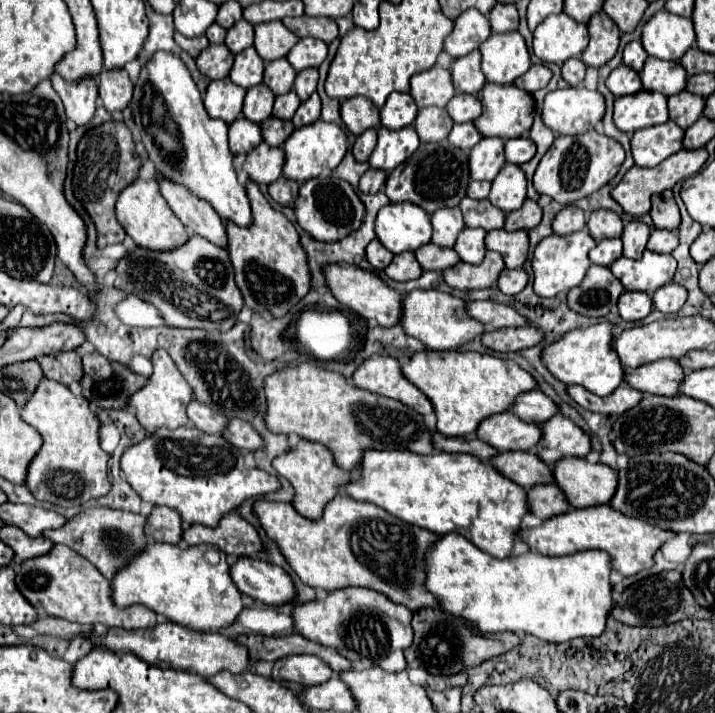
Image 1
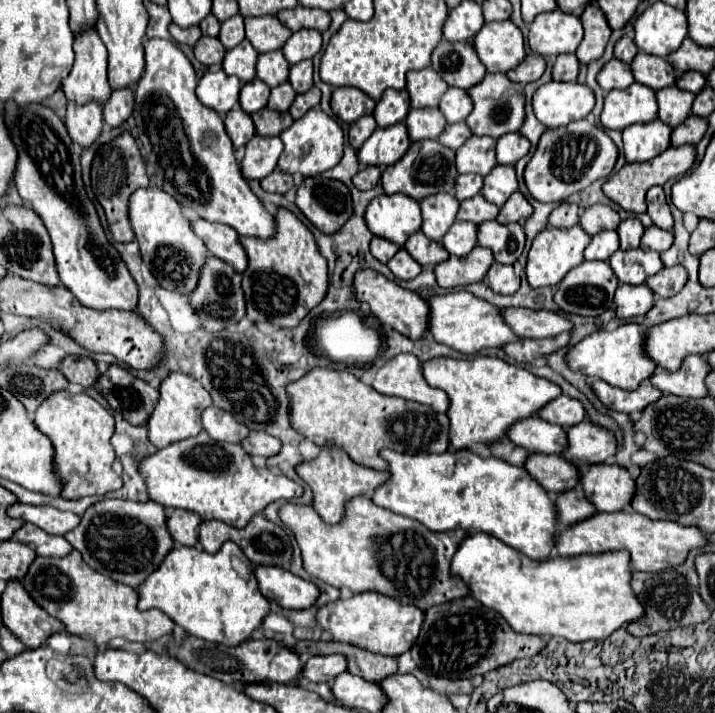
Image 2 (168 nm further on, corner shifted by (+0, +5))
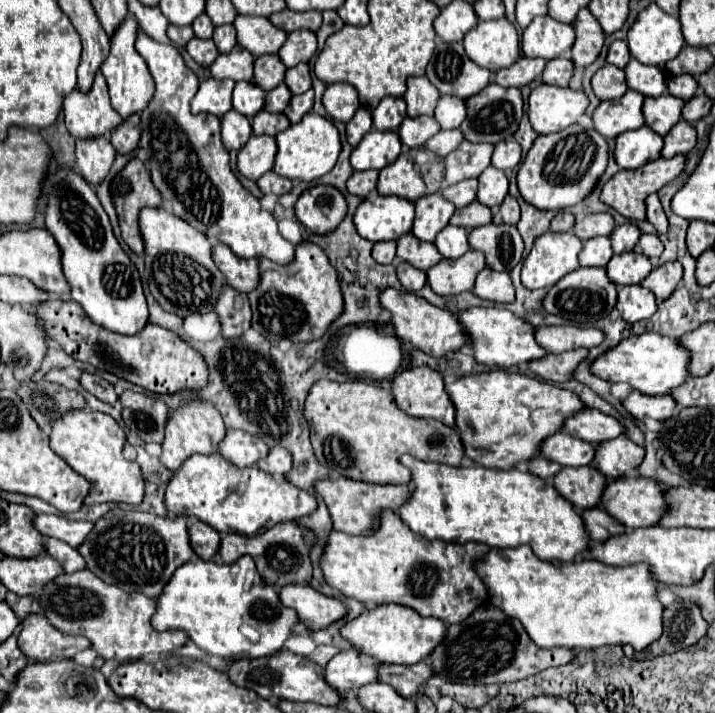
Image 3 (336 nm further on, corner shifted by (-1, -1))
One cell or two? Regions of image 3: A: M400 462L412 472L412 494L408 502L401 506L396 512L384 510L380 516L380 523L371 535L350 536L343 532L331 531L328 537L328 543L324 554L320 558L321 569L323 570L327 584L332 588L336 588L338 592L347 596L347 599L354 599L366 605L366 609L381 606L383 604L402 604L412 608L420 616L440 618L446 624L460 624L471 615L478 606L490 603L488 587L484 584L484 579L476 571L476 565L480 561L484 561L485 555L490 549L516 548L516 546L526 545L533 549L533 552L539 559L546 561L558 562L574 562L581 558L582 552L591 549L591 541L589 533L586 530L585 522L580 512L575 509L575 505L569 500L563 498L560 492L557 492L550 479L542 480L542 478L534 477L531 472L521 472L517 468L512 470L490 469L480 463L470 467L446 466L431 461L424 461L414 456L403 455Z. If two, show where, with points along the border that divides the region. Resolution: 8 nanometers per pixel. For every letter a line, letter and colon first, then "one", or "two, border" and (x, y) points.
A: two, border (398, 513), (415, 533), (430, 540), (439, 539), (458, 544), (475, 541), (490, 548)

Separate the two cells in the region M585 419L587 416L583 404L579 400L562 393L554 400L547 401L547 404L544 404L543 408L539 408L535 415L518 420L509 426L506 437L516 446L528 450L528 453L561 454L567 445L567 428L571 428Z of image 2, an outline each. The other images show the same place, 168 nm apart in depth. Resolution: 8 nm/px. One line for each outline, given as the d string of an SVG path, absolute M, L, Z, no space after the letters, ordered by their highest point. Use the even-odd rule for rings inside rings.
M564 393L554 400L547 401L543 408L535 412L535 416L565 429L587 419L583 404L571 396L565 396Z
M535 415L509 426L506 437L516 446L528 450L528 453L561 454L567 445L567 429Z

